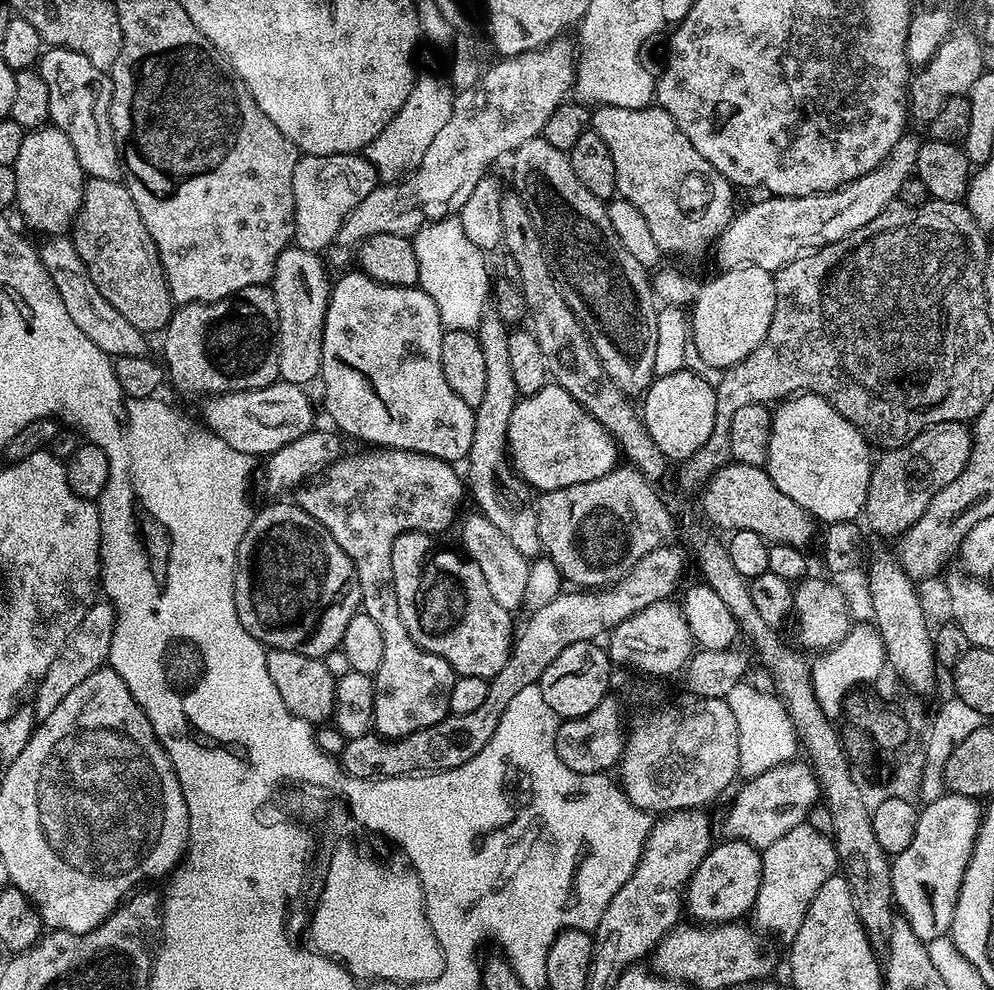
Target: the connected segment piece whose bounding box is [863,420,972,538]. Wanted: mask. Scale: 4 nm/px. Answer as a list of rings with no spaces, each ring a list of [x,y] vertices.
[[[951,420],[935,424],[918,434],[901,448],[890,448],[872,466],[872,477],[868,487],[868,497],[864,503],[863,515],[868,516],[868,524],[880,536],[899,538],[913,528],[926,514],[926,506],[968,465],[972,449],[972,430],[965,421]]]

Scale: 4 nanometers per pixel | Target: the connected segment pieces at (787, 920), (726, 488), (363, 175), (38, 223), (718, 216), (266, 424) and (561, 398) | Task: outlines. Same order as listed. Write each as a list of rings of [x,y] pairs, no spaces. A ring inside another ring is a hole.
[[[804,826],[782,834],[778,842],[763,849],[760,861],[762,878],[754,905],[755,927],[765,937],[790,942],[798,934],[798,926],[802,926],[802,918],[806,918],[806,910],[810,910],[810,902],[814,902],[822,882],[837,875],[836,845],[831,839],[821,838],[818,830]]]
[[[729,462],[710,477],[699,496],[700,508],[705,518],[713,524],[713,529],[725,528],[728,534],[738,530],[754,530],[754,534],[768,541],[769,545],[785,544],[801,550],[807,549],[812,539],[817,539],[817,521],[802,510],[794,498],[782,494],[782,490],[774,486],[767,467]]]
[[[343,152],[337,156],[301,155],[294,166],[294,244],[323,253],[338,234],[342,222],[378,187],[376,168],[367,155]]]
[[[55,126],[25,131],[22,150],[18,153],[14,167],[18,178],[15,207],[20,208],[21,218],[34,231],[41,232],[41,237],[65,235],[80,213],[86,183],[78,154],[74,154],[70,138]]]
[[[602,104],[591,113],[590,128],[610,146],[617,193],[641,211],[661,253],[673,252],[676,256],[707,253],[734,217],[734,188],[690,146],[690,138],[682,134],[668,111],[659,106],[626,110]]]
[[[277,379],[265,388],[212,394],[205,399],[203,423],[234,451],[264,458],[313,431],[312,404],[304,392],[299,384]]]
[[[549,382],[542,390],[517,399],[514,414],[510,414],[508,455],[517,476],[537,493],[569,488],[578,482],[594,482],[594,478],[602,478],[618,467],[618,445],[615,437],[555,382]]]

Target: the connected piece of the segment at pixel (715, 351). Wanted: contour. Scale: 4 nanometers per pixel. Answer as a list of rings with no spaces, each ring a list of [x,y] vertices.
[[[748,265],[718,275],[699,287],[690,310],[690,340],[707,365],[727,370],[765,340],[777,302],[776,280],[771,271]]]

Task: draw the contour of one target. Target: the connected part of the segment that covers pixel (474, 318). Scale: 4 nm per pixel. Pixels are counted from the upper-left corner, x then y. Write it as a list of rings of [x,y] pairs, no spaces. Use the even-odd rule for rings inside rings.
[[[445,218],[428,224],[416,233],[412,245],[418,254],[418,287],[430,294],[430,298],[434,298],[441,324],[445,329],[475,332],[490,304],[490,280],[488,284],[485,253],[474,246],[470,238],[466,238],[466,230],[462,230],[459,219],[456,218]]]

